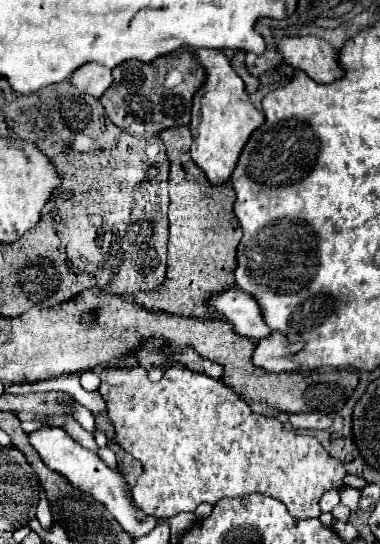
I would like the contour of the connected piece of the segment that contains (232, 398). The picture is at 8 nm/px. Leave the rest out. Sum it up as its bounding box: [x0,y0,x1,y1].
[100,366,344,518]

